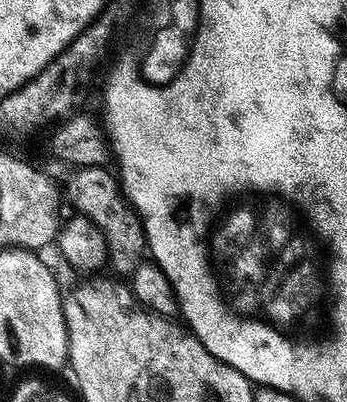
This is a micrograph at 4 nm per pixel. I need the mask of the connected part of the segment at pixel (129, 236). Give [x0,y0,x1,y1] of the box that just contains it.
[62,165,146,275]

